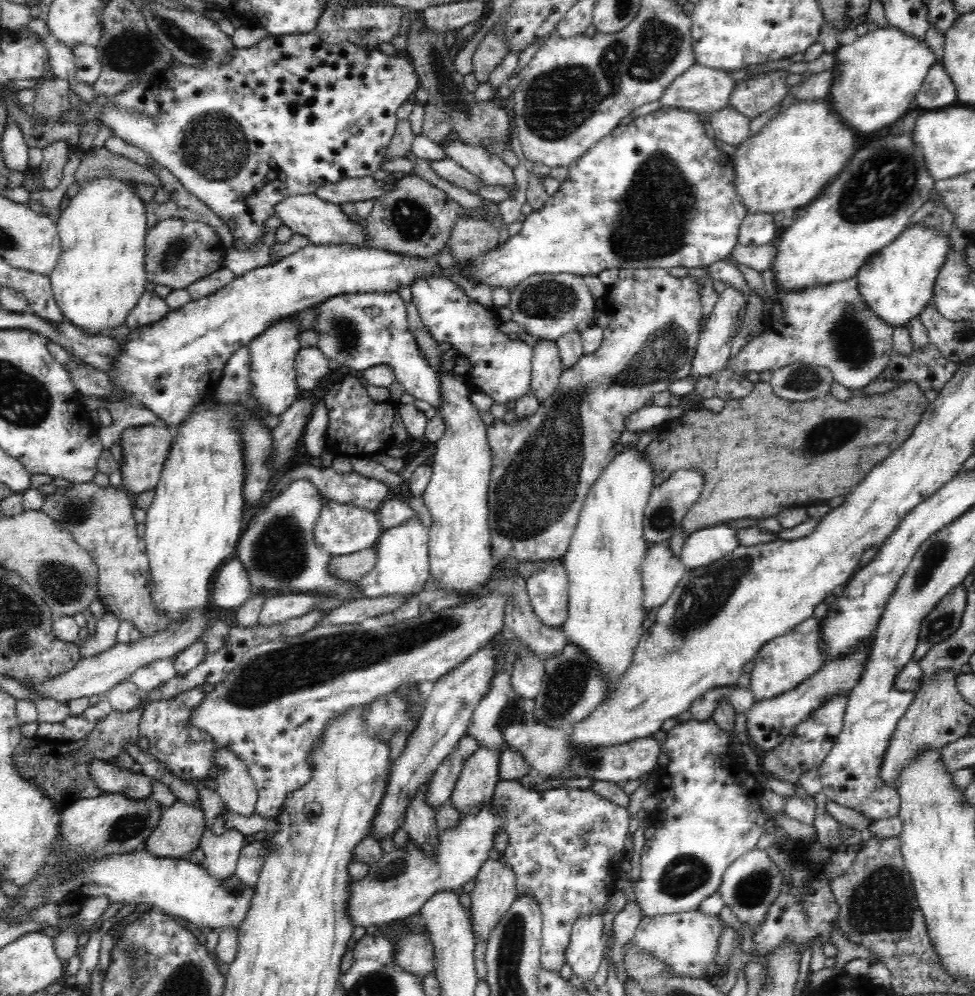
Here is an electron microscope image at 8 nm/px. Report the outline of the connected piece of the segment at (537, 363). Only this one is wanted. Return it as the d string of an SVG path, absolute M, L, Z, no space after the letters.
M554 341L537 342L531 358L531 392L541 405L557 389L563 366Z

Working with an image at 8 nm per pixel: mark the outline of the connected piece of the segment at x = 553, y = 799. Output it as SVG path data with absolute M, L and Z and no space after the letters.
M499 780L496 783L494 792L490 799L490 805L493 806L493 812L496 817L501 818L502 828L508 835L508 845L503 854L502 862L506 866L510 867L514 871L514 877L516 877L516 898L518 897L534 897L538 907L542 911L542 929L541 929L541 969L553 974L560 974L565 964L565 954L567 947L570 945L570 938L572 934L572 928L574 923L580 917L589 917L594 914L603 914L604 907L610 895L616 890L615 884L620 876L621 864L626 860L625 846L628 838L628 810L622 808L613 801L602 797L598 793L594 793L592 789L578 789L578 788L565 788L560 787L557 789L546 790L543 792L534 792L530 789L522 787L518 781L503 781Z

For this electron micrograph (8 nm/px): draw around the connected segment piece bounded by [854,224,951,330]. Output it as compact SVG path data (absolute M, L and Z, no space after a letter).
M916 224L909 230L902 231L891 244L860 267L854 276L858 293L862 294L862 299L874 315L878 315L878 319L890 325L892 330L907 329L905 326L919 318L920 313L930 304L934 280L950 250L948 236L922 229Z

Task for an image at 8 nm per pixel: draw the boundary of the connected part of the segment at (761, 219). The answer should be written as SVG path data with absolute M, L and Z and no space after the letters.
M747 213L739 226L737 243L741 246L764 246L774 241L776 230L773 215Z

